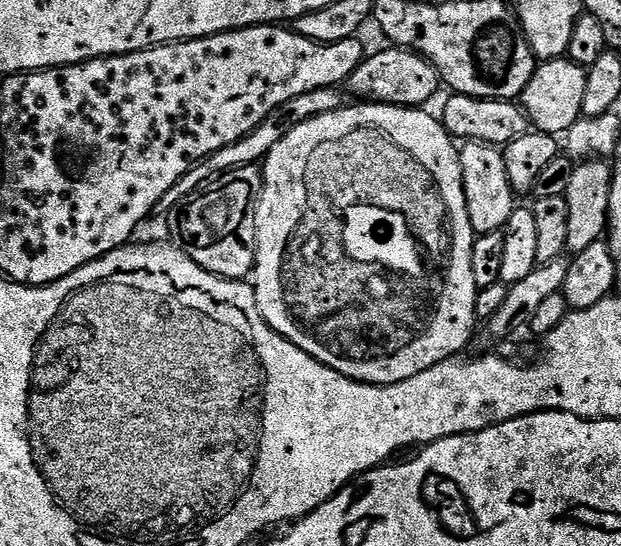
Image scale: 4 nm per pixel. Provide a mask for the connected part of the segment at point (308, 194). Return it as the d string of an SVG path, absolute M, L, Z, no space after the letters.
M356 102L356 105L354 105L354 106L353 106L353 108L351 108L351 106L345 106L345 107L343 107L343 108L339 108L339 109L338 109L338 111L337 111L337 112L331 112L331 113L330 113L330 114L322 114L322 115L321 115L321 116L319 116L319 117L318 117L318 118L310 118L310 122L302 122L302 123L301 123L301 124L299 124L299 125L298 125L298 126L294 126L294 130L290 130L290 134L286 134L286 138L282 138L282 142L278 142L278 146L274 146L274 150L270 150L270 154L269 154L269 155L268 155L268 156L266 156L266 157L264 157L264 159L263 159L263 161L262 161L262 187L261 187L261 189L260 189L260 191L259 191L259 193L258 193L258 199L257 199L257 202L256 202L256 266L255 266L255 269L254 269L254 287L255 287L255 290L256 290L256 297L257 297L257 298L258 298L258 306L259 306L259 307L260 307L260 313L261 313L261 314L262 314L262 318L263 318L263 319L264 319L264 321L265 321L265 322L266 322L266 323L268 323L268 324L269 324L269 325L270 325L270 327L271 327L271 328L272 328L272 331L274 331L274 332L276 332L276 333L278 333L278 335L280 335L280 336L284 336L284 337L285 337L285 338L286 338L286 339L287 339L287 340L288 340L288 341L290 341L290 342L291 342L291 343L292 343L292 344L297 344L297 345L298 345L298 347L300 347L300 349L301 349L301 350L303 350L303 351L304 351L304 352L305 352L305 353L306 353L306 354L310 354L310 355L311 355L311 356L313 356L313 357L314 357L314 358L315 358L315 360L317 360L317 361L318 361L318 362L322 362L322 363L323 363L323 364L325 364L325 365L326 365L326 366L330 366L330 367L331 367L331 368L332 368L332 369L334 369L334 371L335 371L335 372L341 372L341 374L342 374L342 375L343 375L343 376L349 376L349 377L350 377L350 378L351 378L351 379L352 379L352 380L359 380L359 381L360 381L360 383L361 383L361 384L379 384L379 385L382 385L382 384L397 384L397 383L398 383L398 382L406 382L406 381L407 381L407 380L409 380L409 379L410 379L410 378L414 378L414 374L422 374L422 370L430 370L430 369L431 369L431 368L433 368L433 367L434 367L434 366L438 366L438 362L442 362L442 361L443 361L443 360L450 360L450 359L453 359L453 358L456 358L456 357L459 357L459 356L460 356L460 355L461 355L461 353L463 353L463 352L460 352L460 351L462 351L462 350L463 350L463 348L464 348L464 347L466 347L466 346L467 346L467 344L468 344L468 343L470 343L470 342L471 342L471 340L472 340L472 331L474 331L474 330L475 330L475 328L476 328L476 327L478 327L478 321L477 321L477 318L476 318L476 294L477 294L477 291L478 291L478 289L477 289L477 287L476 287L476 279L475 279L475 278L474 278L474 270L473 270L473 269L472 269L472 245L473 245L473 243L474 243L474 233L473 233L473 230L472 230L472 227L471 227L471 226L470 226L470 218L469 218L469 217L468 217L468 211L467 211L467 210L466 210L466 194L465 194L465 193L464 193L464 179L463 179L463 178L462 178L462 166L461 166L461 165L460 165L460 154L459 154L459 151L458 151L458 148L457 148L457 145L456 145L456 144L455 144L455 143L454 143L454 140L453 140L453 137L451 137L451 136L449 136L449 135L448 135L448 132L447 132L447 131L446 131L446 129L445 129L445 128L444 128L444 126L443 126L443 123L441 123L441 121L440 121L440 120L439 120L439 119L437 119L437 117L436 117L436 120L435 120L435 118L434 118L434 117L432 117L432 116L431 116L431 114L430 114L430 113L428 113L428 112L424 112L424 111L428 111L428 110L421 110L421 109L420 109L420 108L405 108L405 107L403 107L403 106L397 106L397 105L395 105L395 104L377 104L377 103L375 103L375 102Z

